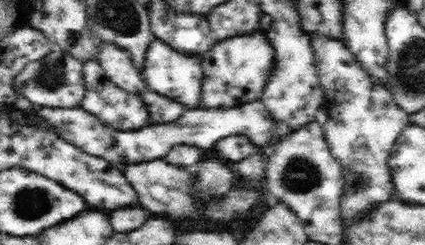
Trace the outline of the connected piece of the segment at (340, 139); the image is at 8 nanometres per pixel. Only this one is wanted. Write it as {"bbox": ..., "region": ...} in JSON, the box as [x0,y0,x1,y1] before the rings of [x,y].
{"bbox":[311,37,409,216],"region":[[[311,37],[311,43],[315,49],[320,83],[327,94],[323,106],[327,111],[323,129],[332,154],[344,165],[346,172],[344,175],[349,182],[341,196],[341,216],[352,216],[356,212],[372,208],[376,202],[391,198],[392,185],[390,185],[390,173],[388,173],[386,160],[396,136],[409,123],[408,113],[397,104],[389,90],[383,89],[380,84],[371,80],[346,45],[342,45],[340,41],[316,37]]]}

